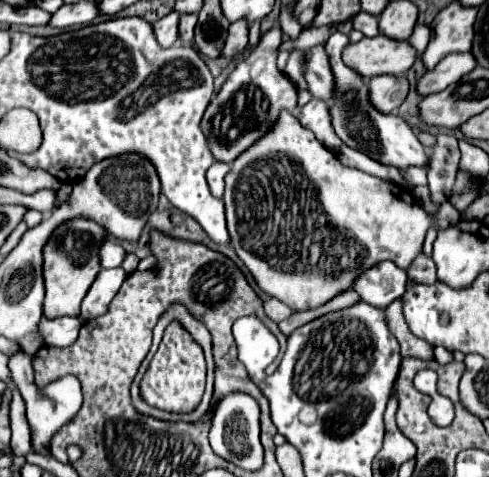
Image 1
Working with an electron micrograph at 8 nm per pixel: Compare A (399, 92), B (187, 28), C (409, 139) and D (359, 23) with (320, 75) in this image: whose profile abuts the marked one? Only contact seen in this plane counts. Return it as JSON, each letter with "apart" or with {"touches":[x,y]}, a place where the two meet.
{"A":"apart","B":"apart","C":{"touches":[331,71]},"D":"apart"}

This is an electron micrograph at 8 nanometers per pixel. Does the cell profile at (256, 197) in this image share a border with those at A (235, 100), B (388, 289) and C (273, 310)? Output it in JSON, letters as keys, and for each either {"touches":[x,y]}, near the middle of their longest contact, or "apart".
{"A":{"touches":[272,126]},"B":{"touches":[374,265]},"C":{"touches":[283,303]}}

